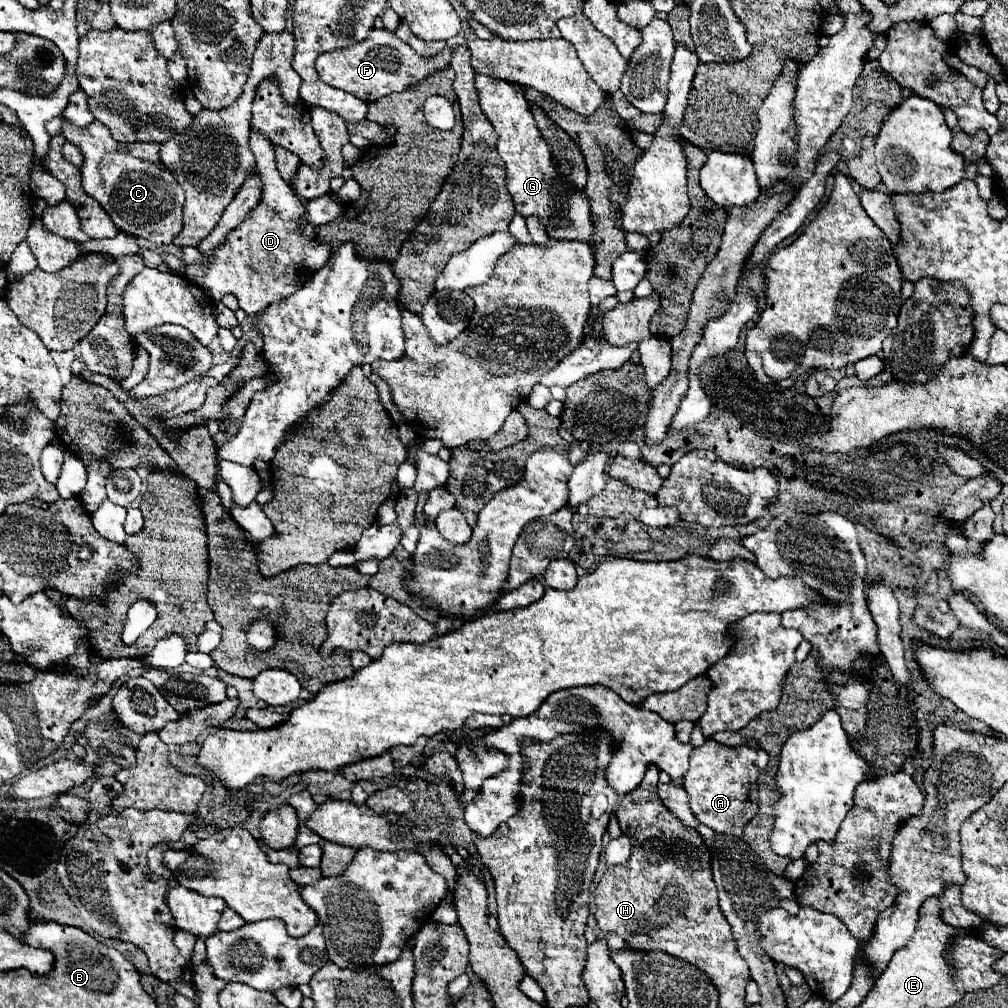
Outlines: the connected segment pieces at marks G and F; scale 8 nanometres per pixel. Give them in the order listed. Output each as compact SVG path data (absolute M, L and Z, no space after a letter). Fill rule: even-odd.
M477 75L475 85L479 91L481 109L499 135L497 151L507 167L507 191L515 203L515 211L523 217L535 215L543 219L543 223L549 229L549 235L555 239L575 239L589 243L593 233L593 223L589 221L589 203L581 191L575 191L557 173L557 167L549 153L549 145L545 143L533 121L531 107L523 97L523 91L513 83L489 75ZM551 213L557 213L559 217L567 217L571 227L565 229L551 227Z
M373 29L361 43L331 53L323 53L321 57L317 57L317 73L327 85L351 93L365 103L371 103L377 101L379 97L401 93L415 87L429 75L449 67L449 61L451 61L451 47L445 47L441 53L433 57L421 57L395 33L387 29Z

